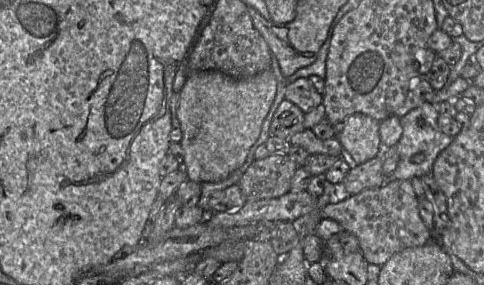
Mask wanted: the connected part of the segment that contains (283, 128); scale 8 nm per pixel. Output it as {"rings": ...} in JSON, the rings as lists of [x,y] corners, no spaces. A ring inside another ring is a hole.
{"rings":[[[284,99],[274,114],[270,127],[271,136],[290,140],[293,135],[306,129],[305,115],[297,105]]]}

